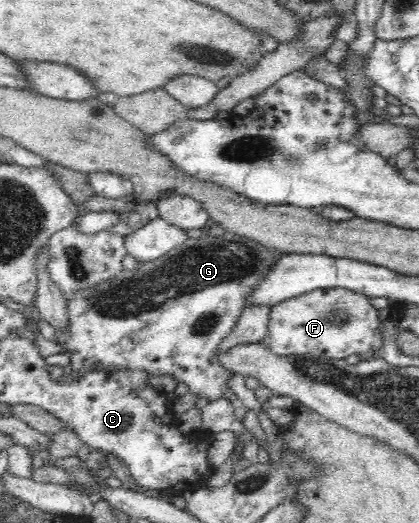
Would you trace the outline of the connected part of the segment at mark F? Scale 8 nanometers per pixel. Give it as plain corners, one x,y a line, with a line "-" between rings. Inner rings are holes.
347,287
314,289
270,308
268,333
261,343
279,357
310,354
340,360
348,355
358,355
363,361
380,359
387,333
378,311
369,297

